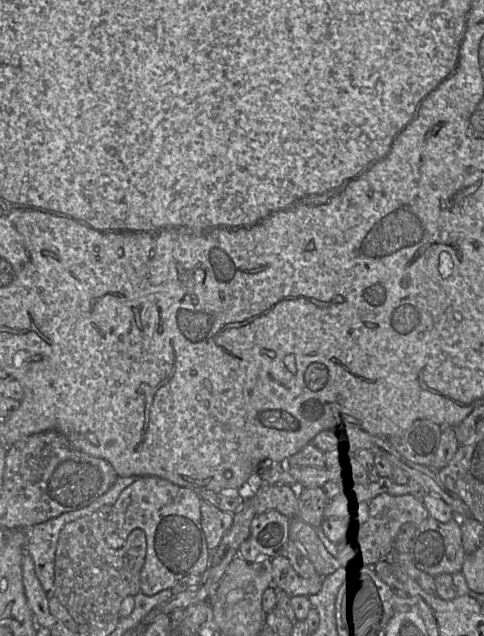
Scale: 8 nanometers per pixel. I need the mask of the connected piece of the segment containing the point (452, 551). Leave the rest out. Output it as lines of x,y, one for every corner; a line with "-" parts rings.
429,516
417,527
409,554
415,567
432,577
461,572
467,555
462,544
460,518
456,516
446,523
441,523

